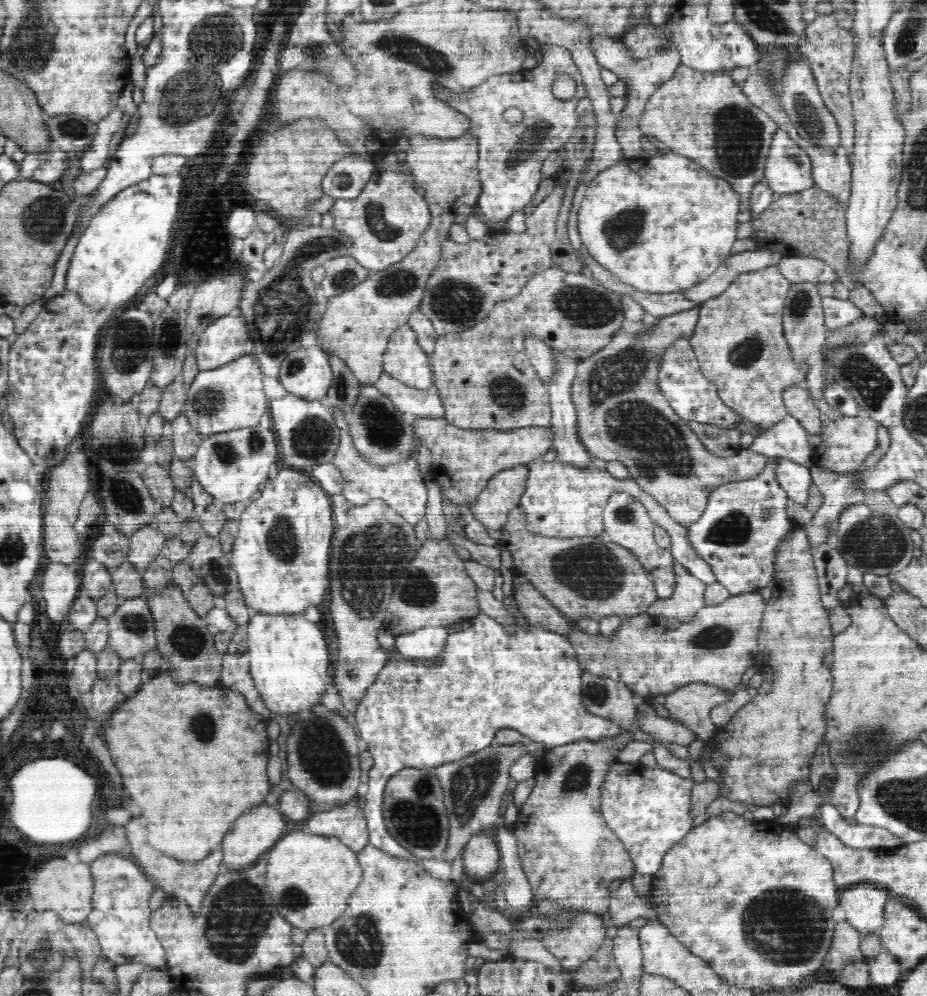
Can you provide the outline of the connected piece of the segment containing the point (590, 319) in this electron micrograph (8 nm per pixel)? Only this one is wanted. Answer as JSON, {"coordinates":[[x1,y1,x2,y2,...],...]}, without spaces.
{"coordinates":[[556,266,543,270,537,273,520,291,520,294,512,298,495,303,492,310,489,312,488,318,482,322,463,331,452,331,444,336,439,336,436,340,434,352,431,356,432,363,432,386,438,389,438,394,442,399,444,407,443,417,454,426,470,430,496,430,496,431,514,431,515,429,526,427,550,427,551,422,551,404,549,390,545,386,544,381,540,380,539,373,532,366,531,360,528,360,528,355,525,354,524,341,528,337,540,338,543,342,549,343,555,350,566,352,572,359,585,359,604,348,612,338,615,332,622,328,625,316,623,315,622,305,620,302,620,294,612,290,608,290,604,285,600,285,599,281,590,279,583,275,582,272,572,274,562,270]]}

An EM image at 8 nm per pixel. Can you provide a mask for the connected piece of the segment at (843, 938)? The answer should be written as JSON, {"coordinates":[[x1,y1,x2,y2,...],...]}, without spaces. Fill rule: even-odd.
{"coordinates":[[841,921,835,926,832,945,829,949,825,967,834,973,840,972,848,964,863,959,861,952,861,937,850,923]]}

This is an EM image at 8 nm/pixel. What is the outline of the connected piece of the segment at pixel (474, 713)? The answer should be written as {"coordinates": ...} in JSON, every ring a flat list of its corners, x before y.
{"coordinates":[[483,613,466,622,461,631,448,635,448,648,443,648,444,664,440,664,440,668,428,668,426,663,412,664,412,659,406,658,397,657,388,661,375,683,360,699,353,715,363,747,374,759,368,771,369,780,362,790,366,798,363,811,369,830,369,843,390,856,416,859,430,871,430,875,446,881,459,881,458,878,462,878,465,872,462,857,451,863,442,858,417,858,396,842,384,824,384,790,396,772,406,767,436,767,483,751,492,746,496,732,503,728,514,729,549,748,574,744,582,739,597,741,615,738,626,731,614,720,586,710,581,696,582,672,576,662,576,651,572,650,566,637,539,624,532,624,528,632,524,630,516,636,510,636,502,625,494,617]]}

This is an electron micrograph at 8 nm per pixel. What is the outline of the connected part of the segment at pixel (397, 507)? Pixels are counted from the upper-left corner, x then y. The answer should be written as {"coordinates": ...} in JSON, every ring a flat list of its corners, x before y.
{"coordinates":[[333,411,336,426,339,428,339,445,334,458,331,460,336,469,342,473,343,492,351,506,365,506,370,500,379,499,388,504,396,513,404,517,408,524,419,523,425,518,428,488,422,479,418,468,418,450,411,454,410,459,404,459,400,464,388,464,387,467,373,467,366,459,360,458,360,452,356,451,352,442,350,427,347,423,344,411]]}

